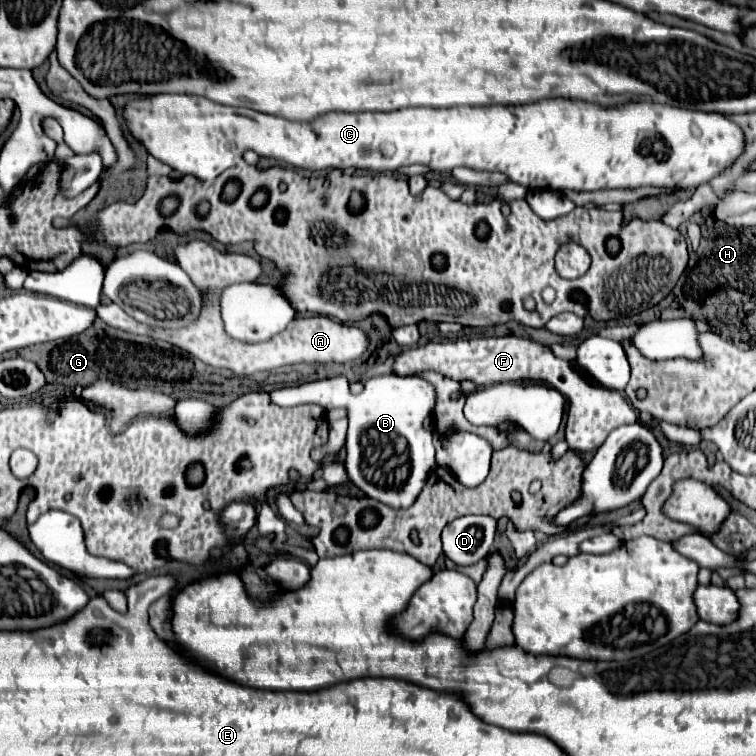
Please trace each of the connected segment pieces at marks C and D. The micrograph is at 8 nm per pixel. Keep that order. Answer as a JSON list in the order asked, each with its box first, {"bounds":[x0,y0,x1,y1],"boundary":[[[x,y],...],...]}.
[{"bounds":[123,94,743,192],"boundary":[[[155,94],[155,96],[141,96],[133,98],[123,106],[123,120],[127,122],[127,128],[131,136],[145,146],[145,150],[157,158],[159,162],[171,166],[173,170],[181,174],[195,176],[203,182],[217,178],[227,168],[235,166],[239,158],[247,150],[257,152],[263,158],[275,158],[287,166],[305,168],[305,170],[343,170],[343,168],[357,168],[357,170],[373,170],[373,172],[395,172],[403,166],[411,164],[425,164],[431,170],[453,170],[455,166],[467,166],[473,170],[489,170],[489,172],[503,172],[511,182],[523,184],[527,190],[575,190],[575,192],[595,192],[595,190],[613,190],[613,188],[641,188],[641,186],[675,186],[675,188],[697,188],[699,184],[709,182],[717,172],[721,172],[725,166],[729,166],[741,152],[743,152],[743,132],[735,122],[731,122],[723,114],[715,112],[697,112],[697,110],[685,110],[675,108],[669,104],[657,104],[657,102],[627,102],[617,106],[595,106],[591,102],[579,102],[571,98],[547,98],[533,104],[523,106],[455,106],[455,108],[403,108],[395,112],[359,112],[359,114],[347,114],[347,112],[327,112],[313,122],[291,122],[279,116],[263,114],[251,108],[235,108],[235,106],[223,106],[217,102],[211,102],[201,96],[187,96],[187,94]]]},{"bounds":[443,516,495,566],"boundary":[[[461,516],[443,528],[443,554],[457,566],[471,566],[489,554],[495,538],[495,518]]]}]

